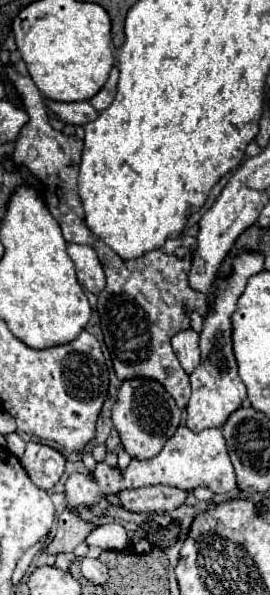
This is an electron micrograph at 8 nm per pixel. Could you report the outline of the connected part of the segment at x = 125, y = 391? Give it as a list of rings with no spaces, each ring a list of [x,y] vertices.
[[[129,379],[123,381],[117,403],[113,405],[113,425],[121,437],[123,449],[133,459],[151,459],[155,457],[165,441],[177,431],[181,421],[181,409],[175,405],[175,399],[167,395],[163,385],[151,381],[151,379]]]

